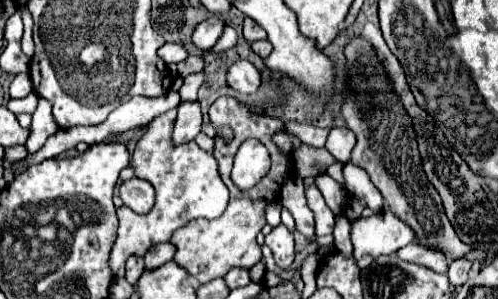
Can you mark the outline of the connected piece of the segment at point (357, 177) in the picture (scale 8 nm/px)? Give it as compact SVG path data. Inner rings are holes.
M344 166L344 178L346 178L346 190L348 190L350 198L366 200L366 204L368 204L368 208L372 212L380 212L382 210L382 206L384 206L382 194L370 182L366 172L362 172L362 168L358 168L358 166Z

